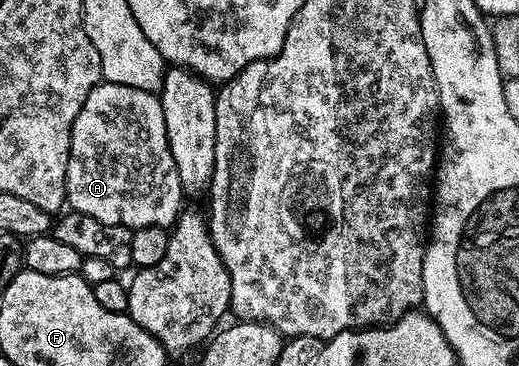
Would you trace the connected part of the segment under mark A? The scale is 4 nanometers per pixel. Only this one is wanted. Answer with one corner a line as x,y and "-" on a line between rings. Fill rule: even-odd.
96,84
87,94
87,102
79,110
75,122
71,126
71,146
69,147
69,161
67,162
67,178
65,179
65,199
68,207
75,212
91,214
91,218
99,218
99,222
108,224
122,224
125,228
142,228
143,226
159,226
172,229
176,225
177,217
183,211
183,193
179,182
179,170
175,170
175,158
171,158
171,146
167,146
167,126
163,122
163,106
160,95
147,90
135,90
131,86
118,84

